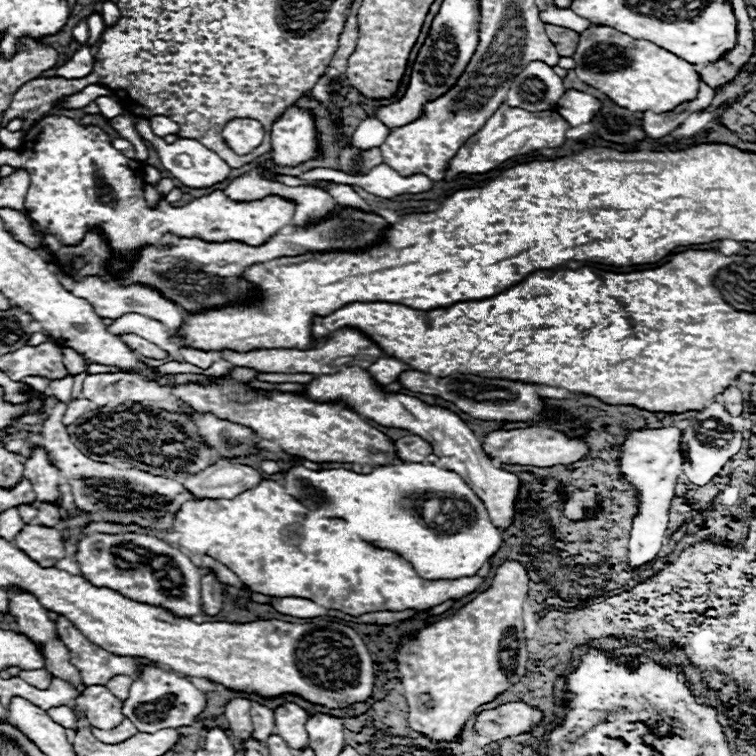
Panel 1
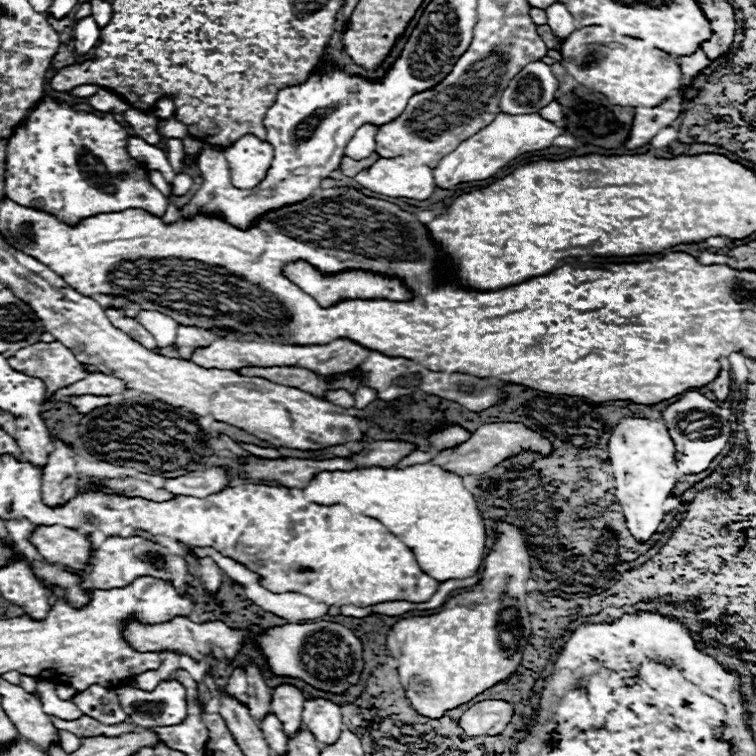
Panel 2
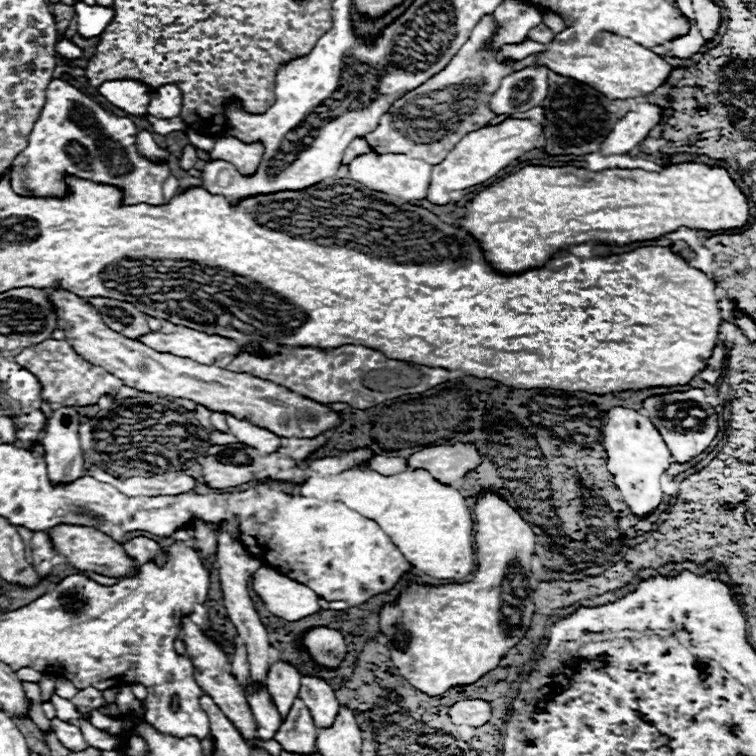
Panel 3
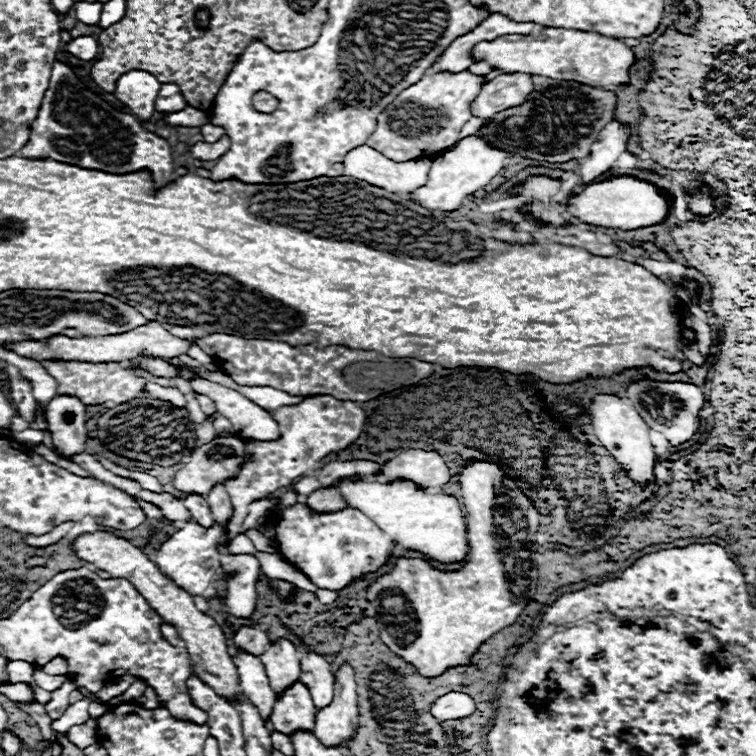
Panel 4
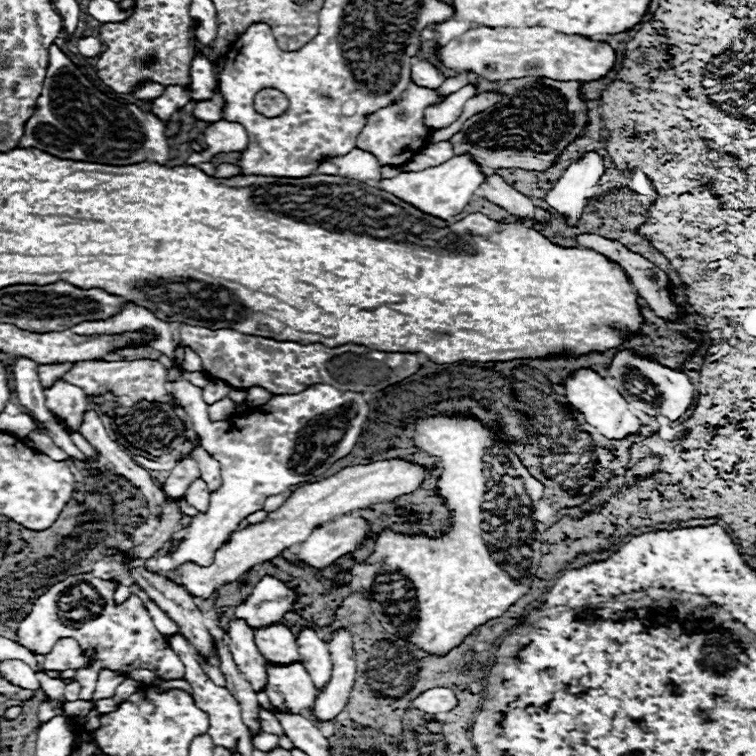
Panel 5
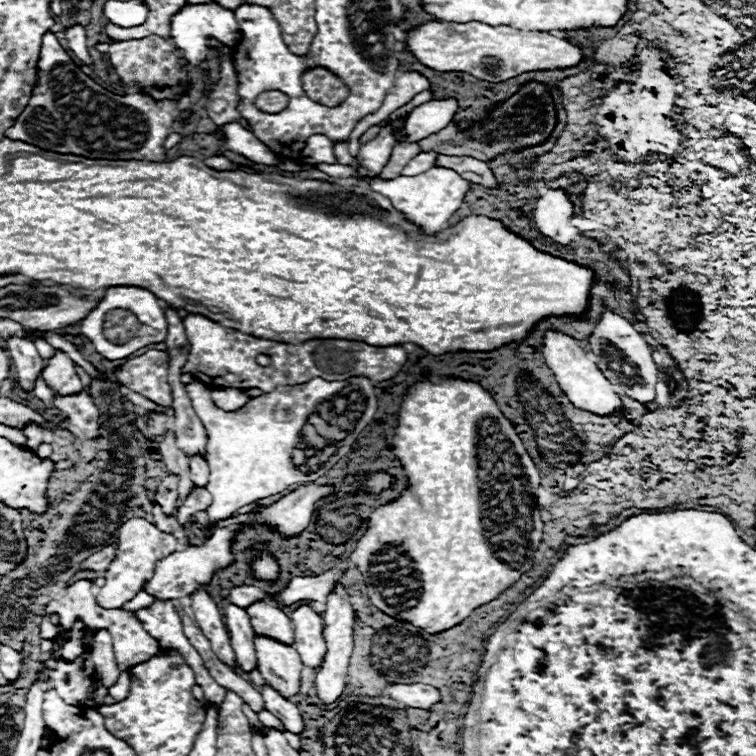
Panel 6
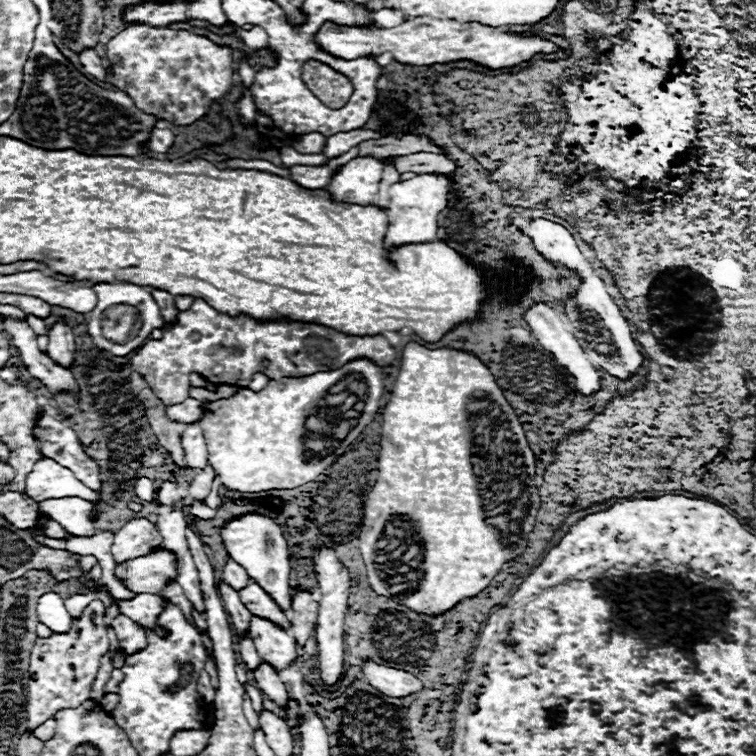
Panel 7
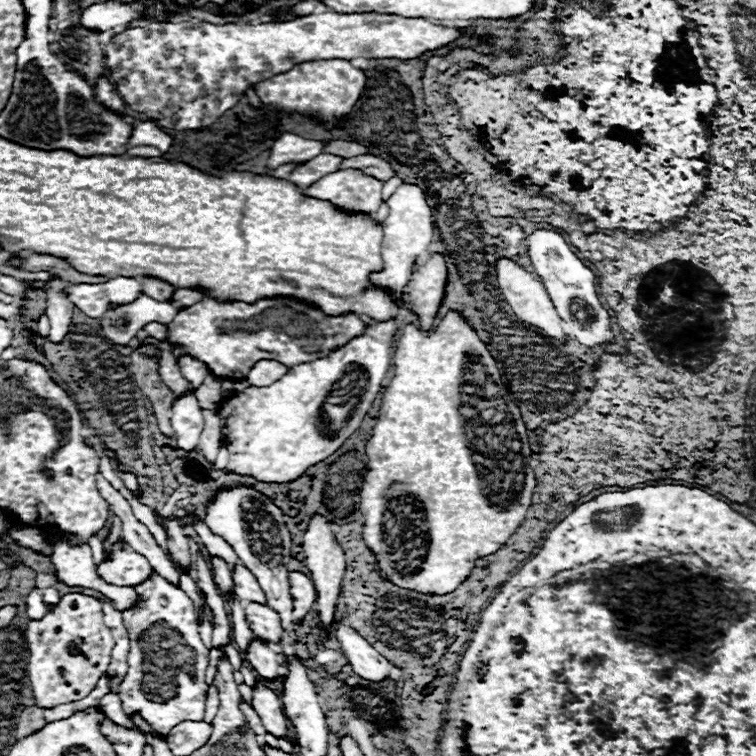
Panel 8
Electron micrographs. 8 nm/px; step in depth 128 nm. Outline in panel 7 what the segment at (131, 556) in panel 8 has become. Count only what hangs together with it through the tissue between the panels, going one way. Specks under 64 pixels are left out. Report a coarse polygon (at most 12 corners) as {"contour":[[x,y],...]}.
{"contour":[[168,550],[116,566],[116,578],[136,594],[160,594],[178,578]]}

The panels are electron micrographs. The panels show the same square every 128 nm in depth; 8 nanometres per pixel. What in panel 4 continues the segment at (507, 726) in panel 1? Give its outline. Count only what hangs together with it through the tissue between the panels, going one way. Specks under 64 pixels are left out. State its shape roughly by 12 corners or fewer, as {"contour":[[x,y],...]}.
{"contour":[[448,692],[432,704],[438,720],[462,720],[476,712],[468,694]]}

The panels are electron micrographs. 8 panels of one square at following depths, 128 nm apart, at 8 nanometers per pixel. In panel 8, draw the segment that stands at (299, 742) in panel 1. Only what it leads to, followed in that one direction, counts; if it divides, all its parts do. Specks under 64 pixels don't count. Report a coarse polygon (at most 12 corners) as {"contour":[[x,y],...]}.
{"contour":[[238,564],[234,592],[248,602],[266,604],[258,580]]}

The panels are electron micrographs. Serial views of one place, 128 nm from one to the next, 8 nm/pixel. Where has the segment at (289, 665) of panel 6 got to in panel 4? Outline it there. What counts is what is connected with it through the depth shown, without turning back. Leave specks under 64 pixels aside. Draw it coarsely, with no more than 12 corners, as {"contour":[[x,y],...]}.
{"contour":[[292,684],[276,700],[274,730],[312,732],[316,708],[308,688]]}

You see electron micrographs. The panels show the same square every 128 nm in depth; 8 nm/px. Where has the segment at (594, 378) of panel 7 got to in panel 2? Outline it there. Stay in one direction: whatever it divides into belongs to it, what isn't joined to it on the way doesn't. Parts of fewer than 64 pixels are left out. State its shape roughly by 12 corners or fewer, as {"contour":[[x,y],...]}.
{"contour":[[624,418],[608,454],[636,542],[664,520],[676,446],[664,420]]}

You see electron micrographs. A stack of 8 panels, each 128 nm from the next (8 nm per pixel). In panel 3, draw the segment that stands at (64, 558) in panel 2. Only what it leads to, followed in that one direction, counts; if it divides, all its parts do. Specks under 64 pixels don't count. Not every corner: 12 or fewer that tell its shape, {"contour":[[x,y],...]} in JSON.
{"contour":[[96,528],[48,530],[68,564],[106,576],[136,576],[120,542]]}

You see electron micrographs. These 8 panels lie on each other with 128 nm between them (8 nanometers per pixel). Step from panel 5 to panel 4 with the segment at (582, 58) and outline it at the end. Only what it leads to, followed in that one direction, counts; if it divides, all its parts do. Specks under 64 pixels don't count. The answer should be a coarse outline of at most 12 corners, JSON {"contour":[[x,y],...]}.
{"contour":[[542,28],[474,48],[502,72],[614,92],[636,54],[598,32]]}

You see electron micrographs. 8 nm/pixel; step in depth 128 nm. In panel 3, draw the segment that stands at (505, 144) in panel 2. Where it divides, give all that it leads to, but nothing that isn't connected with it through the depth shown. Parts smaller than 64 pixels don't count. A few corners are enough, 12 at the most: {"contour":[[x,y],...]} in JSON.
{"contour":[[506,118],[466,134],[432,168],[428,200],[448,204],[534,150],[544,126]]}

